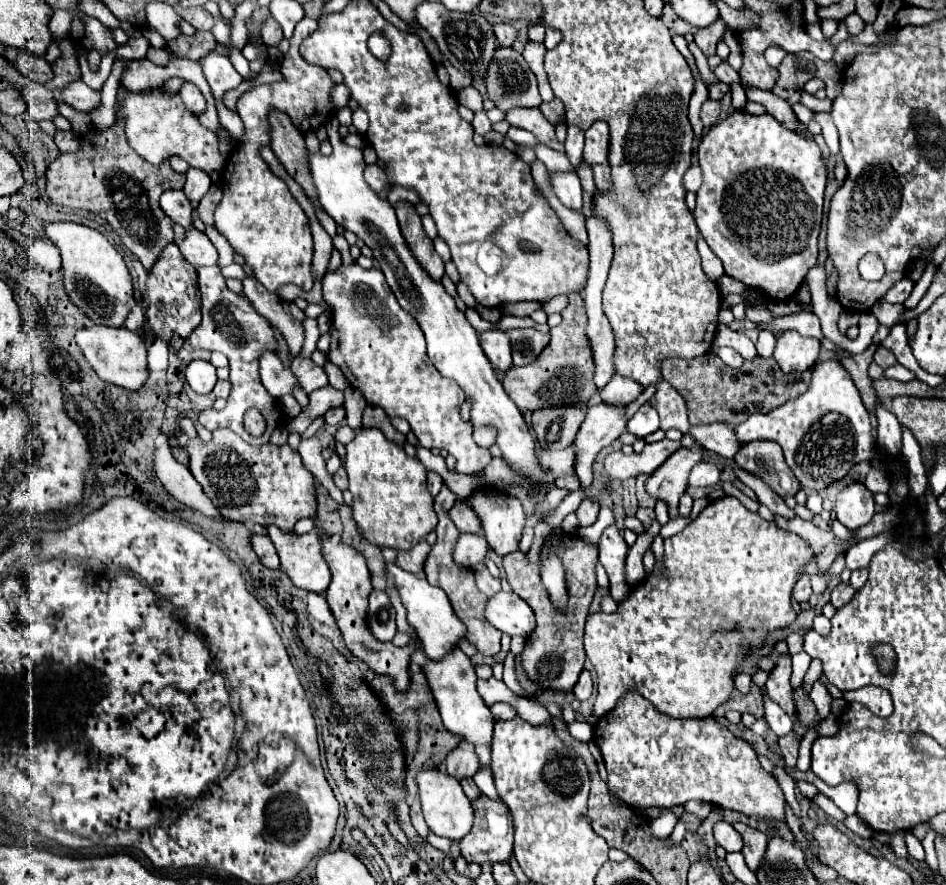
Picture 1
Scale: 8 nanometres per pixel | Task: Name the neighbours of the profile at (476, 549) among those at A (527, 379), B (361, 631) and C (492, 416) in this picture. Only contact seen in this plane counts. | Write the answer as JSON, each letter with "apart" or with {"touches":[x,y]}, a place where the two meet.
{"A":"apart","B":"apart","C":"apart"}

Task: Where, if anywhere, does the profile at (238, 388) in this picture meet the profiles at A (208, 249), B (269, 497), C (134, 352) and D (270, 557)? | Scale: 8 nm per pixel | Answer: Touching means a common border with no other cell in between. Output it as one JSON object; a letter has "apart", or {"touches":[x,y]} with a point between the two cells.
{"A":{"touches":[206,265]},"B":{"touches":[240,436]},"C":"apart","D":"apart"}

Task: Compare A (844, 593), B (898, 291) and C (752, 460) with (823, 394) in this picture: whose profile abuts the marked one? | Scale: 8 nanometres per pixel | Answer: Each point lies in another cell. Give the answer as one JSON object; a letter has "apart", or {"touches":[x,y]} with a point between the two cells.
{"A":"apart","B":"apart","C":{"touches":[783,456]}}

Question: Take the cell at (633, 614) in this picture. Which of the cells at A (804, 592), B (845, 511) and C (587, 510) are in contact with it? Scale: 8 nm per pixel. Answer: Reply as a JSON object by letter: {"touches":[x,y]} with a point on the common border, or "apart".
{"A":{"touches":[792,589]},"B":{"touches":[868,522]},"C":"apart"}

